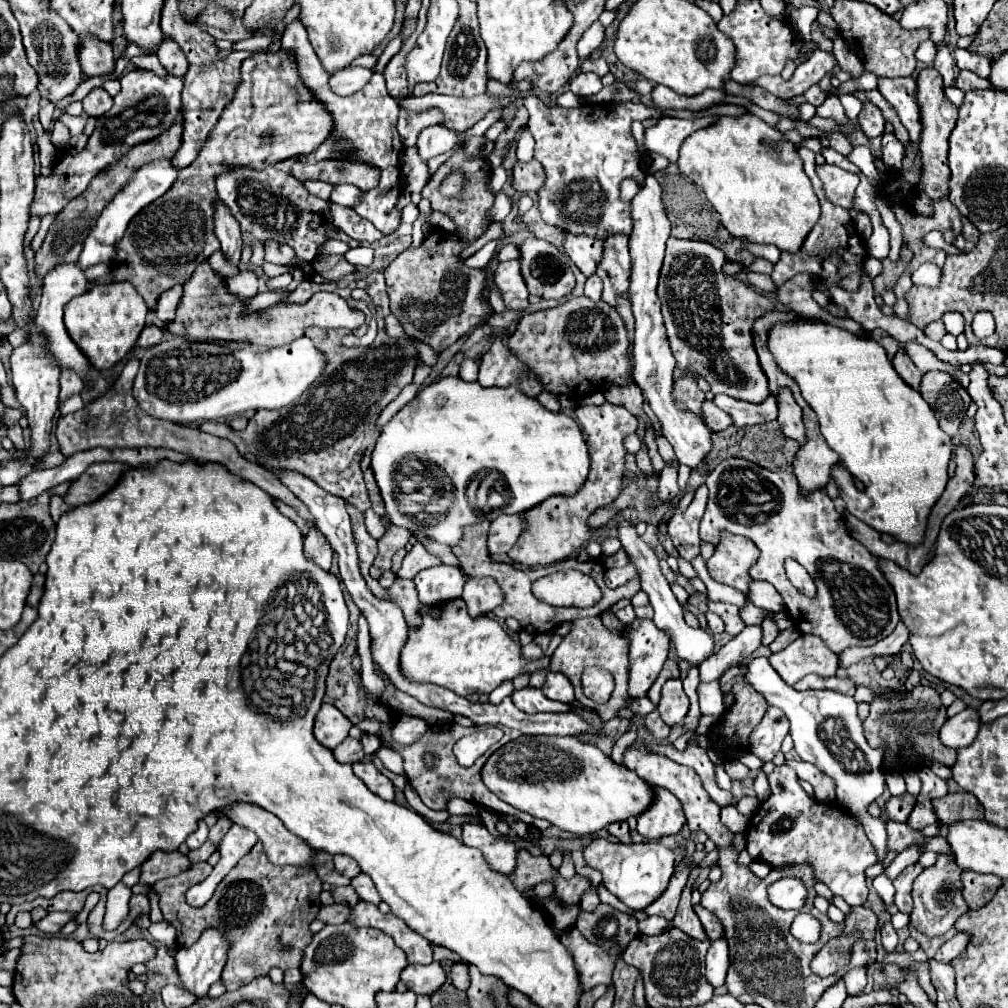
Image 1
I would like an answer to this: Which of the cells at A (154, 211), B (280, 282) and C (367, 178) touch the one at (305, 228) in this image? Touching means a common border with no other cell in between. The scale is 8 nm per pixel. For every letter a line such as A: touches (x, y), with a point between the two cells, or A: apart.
A: touches (237, 165)
B: apart
C: touches (295, 177)

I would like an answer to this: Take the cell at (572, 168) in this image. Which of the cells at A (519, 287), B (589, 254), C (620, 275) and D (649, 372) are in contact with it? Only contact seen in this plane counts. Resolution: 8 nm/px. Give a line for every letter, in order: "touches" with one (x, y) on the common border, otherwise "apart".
A: apart
B: touches (582, 233)
C: touches (615, 233)
D: touches (631, 218)

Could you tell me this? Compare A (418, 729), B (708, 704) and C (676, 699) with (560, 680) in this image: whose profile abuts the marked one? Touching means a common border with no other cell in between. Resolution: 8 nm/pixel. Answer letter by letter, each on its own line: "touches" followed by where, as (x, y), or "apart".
A: apart
B: apart
C: apart

